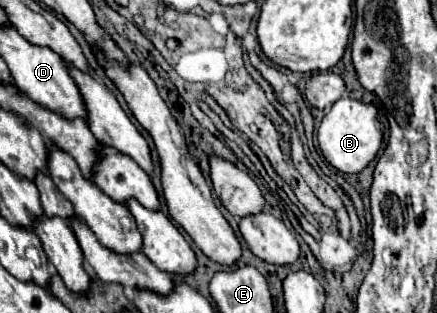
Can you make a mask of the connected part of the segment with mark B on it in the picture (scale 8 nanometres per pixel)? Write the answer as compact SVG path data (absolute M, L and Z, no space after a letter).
M339 98L331 110L325 114L317 128L319 136L319 148L325 156L325 160L345 172L345 174L355 174L361 172L381 150L383 144L383 126L377 118L377 108L373 104L365 104L361 100L353 98Z

